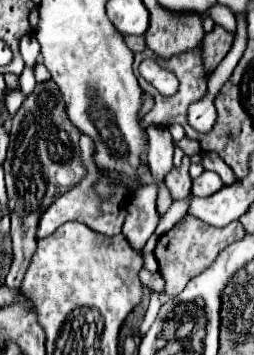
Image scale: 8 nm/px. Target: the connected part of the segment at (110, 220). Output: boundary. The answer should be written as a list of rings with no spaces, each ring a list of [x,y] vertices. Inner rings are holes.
[[[86,135],[80,137],[80,151],[82,151],[82,163],[84,163],[84,167],[86,167],[86,177],[84,177],[84,181],[80,181],[80,183],[74,187],[74,191],[68,191],[68,193],[64,193],[64,195],[60,195],[60,197],[50,205],[50,209],[44,211],[44,215],[40,217],[40,223],[38,223],[38,231],[36,231],[38,237],[48,237],[48,235],[52,235],[52,231],[58,229],[64,221],[80,221],[80,223],[88,225],[92,231],[98,231],[98,233],[110,235],[110,237],[112,237],[112,235],[118,235],[120,229],[122,229],[122,223],[124,223],[124,219],[126,219],[126,207],[124,207],[124,205],[126,205],[126,197],[124,197],[124,193],[118,189],[116,195],[112,195],[106,203],[104,203],[104,201],[98,201],[98,199],[96,199],[96,193],[94,193],[94,189],[92,189],[92,185],[94,185],[94,181],[100,177],[100,171],[98,171],[98,167],[96,167],[94,161],[92,161],[94,143],[92,143],[90,137],[86,137]]]

